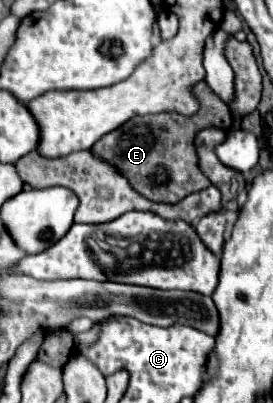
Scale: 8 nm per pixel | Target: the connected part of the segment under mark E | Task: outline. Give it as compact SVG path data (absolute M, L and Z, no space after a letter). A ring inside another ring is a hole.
M204 81L194 85L192 93L196 95L200 109L198 113L184 117L180 113L158 113L158 115L142 115L132 117L122 127L106 133L92 149L94 157L106 159L106 163L114 165L130 185L150 201L160 203L178 203L186 195L202 191L210 187L208 177L198 169L198 157L194 151L194 135L206 127L218 127L230 131L232 113L226 103L222 103Z

